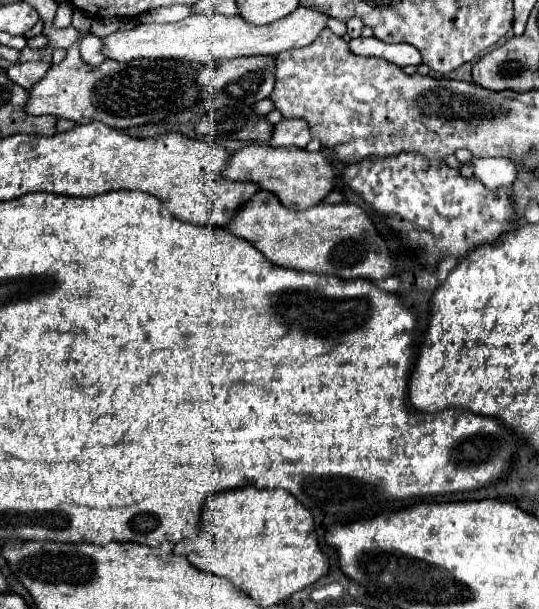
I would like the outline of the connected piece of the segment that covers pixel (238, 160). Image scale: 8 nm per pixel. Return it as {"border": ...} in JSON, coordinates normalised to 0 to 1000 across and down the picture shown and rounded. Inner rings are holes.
{"border":[[[486,236],[456,240],[430,253],[430,263],[412,286],[419,286],[419,292],[427,296],[482,302],[482,309],[501,312],[505,319],[516,319],[523,335],[542,345],[568,345],[597,335],[601,325],[623,305],[623,279],[616,263],[605,259],[605,253],[594,246],[571,250],[549,240],[538,240],[538,243],[505,243]]]}

